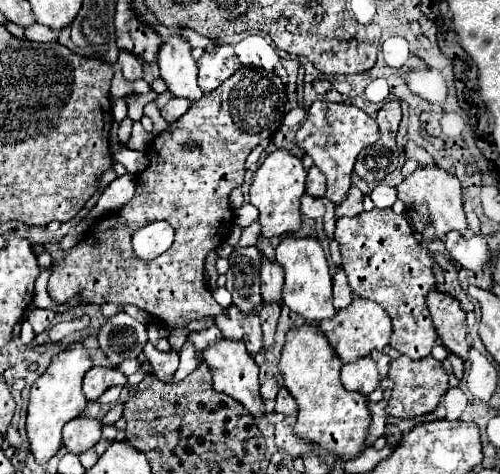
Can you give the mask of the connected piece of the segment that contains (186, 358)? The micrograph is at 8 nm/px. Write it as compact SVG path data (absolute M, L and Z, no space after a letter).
M186 341L179 351L179 369L177 369L177 373L173 375L173 379L171 379L171 383L177 383L177 381L181 381L181 379L185 379L201 361L197 361L197 357L195 357L195 349L193 349L193 345L191 345L190 341Z

